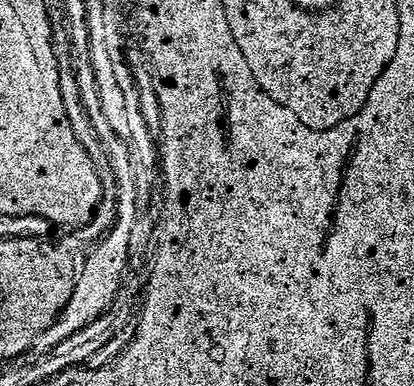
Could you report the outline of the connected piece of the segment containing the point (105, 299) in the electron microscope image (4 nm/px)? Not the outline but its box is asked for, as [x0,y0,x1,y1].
[43,99,138,345]

